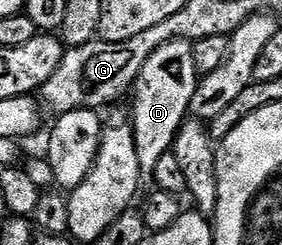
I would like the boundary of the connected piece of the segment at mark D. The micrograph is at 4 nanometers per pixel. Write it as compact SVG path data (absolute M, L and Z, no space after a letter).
M174 39L161 45L161 49L145 61L145 69L141 69L133 88L135 100L131 103L129 116L137 145L137 165L141 167L141 184L154 184L157 161L171 150L181 125L187 122L200 78L197 65L193 65L193 44L187 39Z

